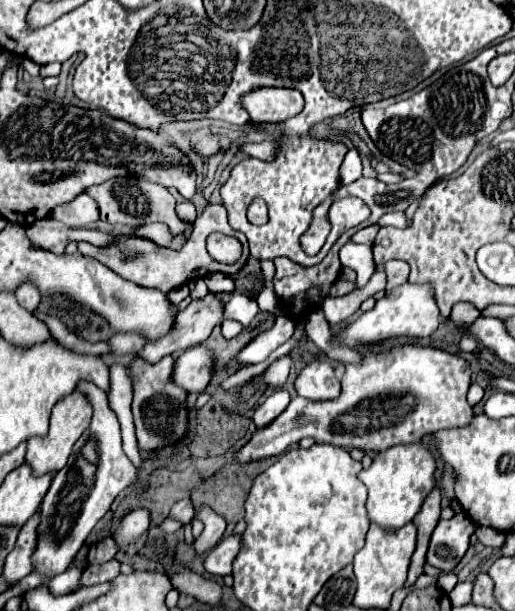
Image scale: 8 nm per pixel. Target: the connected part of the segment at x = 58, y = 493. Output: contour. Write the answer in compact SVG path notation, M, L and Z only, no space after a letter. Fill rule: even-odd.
M80 382L78 388L90 398L94 408L90 428L78 438L68 464L56 472L52 486L42 502L42 522L38 526L38 546L32 556L34 572L56 576L66 572L74 556L94 530L96 522L108 512L114 498L128 486L138 482L138 472L122 450L120 424L108 406L108 394L90 382Z

